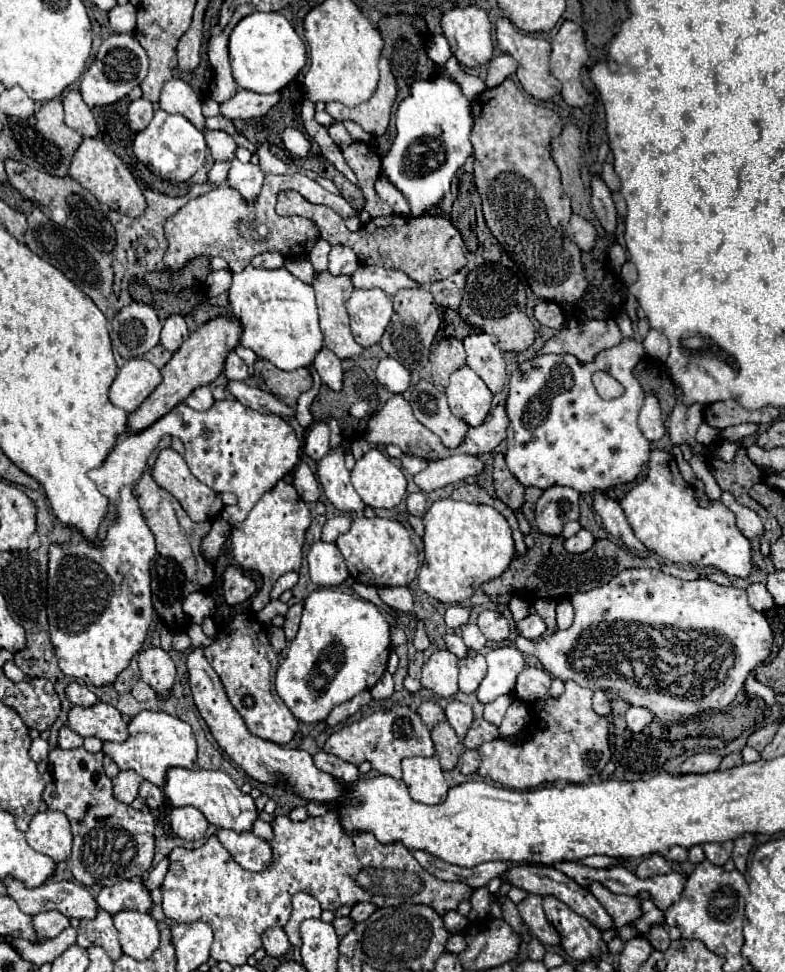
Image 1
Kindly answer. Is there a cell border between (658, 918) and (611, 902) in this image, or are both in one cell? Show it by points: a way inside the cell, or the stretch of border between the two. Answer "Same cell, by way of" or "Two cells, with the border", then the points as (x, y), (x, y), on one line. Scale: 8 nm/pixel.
Two cells, with the border (630, 924), (636, 921), (636, 919), (638, 919), (640, 915), (642, 915), (640, 900), (637, 897)

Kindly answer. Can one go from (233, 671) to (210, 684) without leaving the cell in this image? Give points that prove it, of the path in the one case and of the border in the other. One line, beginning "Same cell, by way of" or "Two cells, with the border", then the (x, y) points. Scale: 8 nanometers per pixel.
Two cells, with the border (203, 648), (206, 659), (222, 680), (222, 685), (226, 690), (230, 703), (244, 718), (250, 733), (262, 737), (262, 739), (273, 741)

